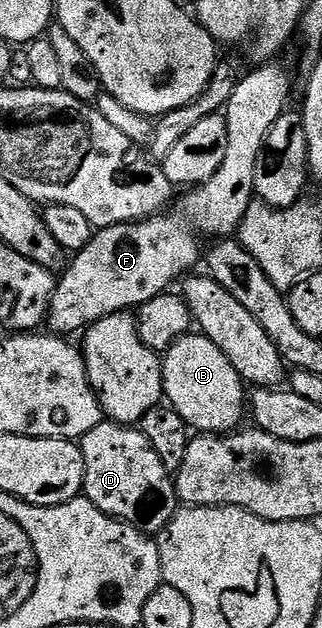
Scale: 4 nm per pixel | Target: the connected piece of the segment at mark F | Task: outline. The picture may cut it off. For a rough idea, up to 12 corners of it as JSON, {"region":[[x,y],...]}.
{"region":[[258,65],[223,111],[227,156],[172,208],[98,229],[47,326],[73,336],[166,293],[238,233],[288,72]]}

